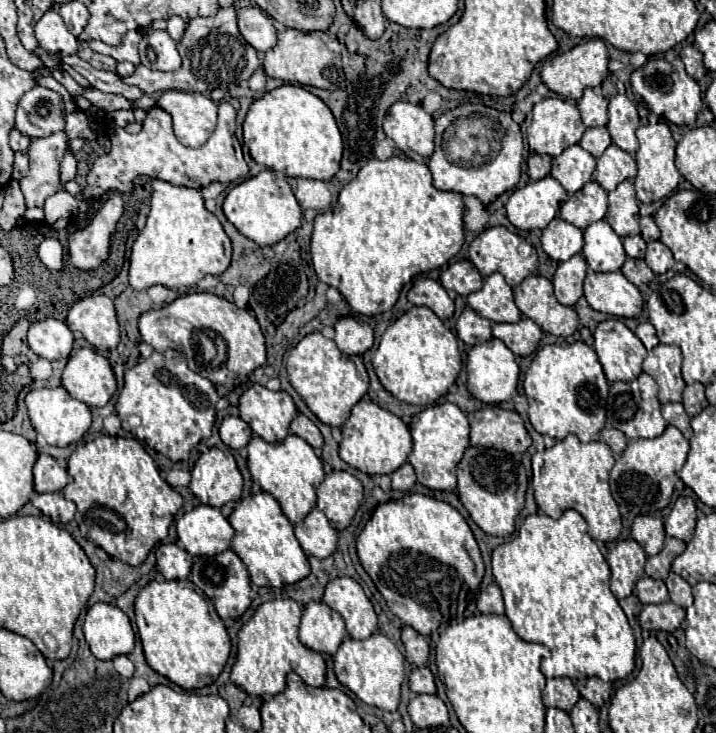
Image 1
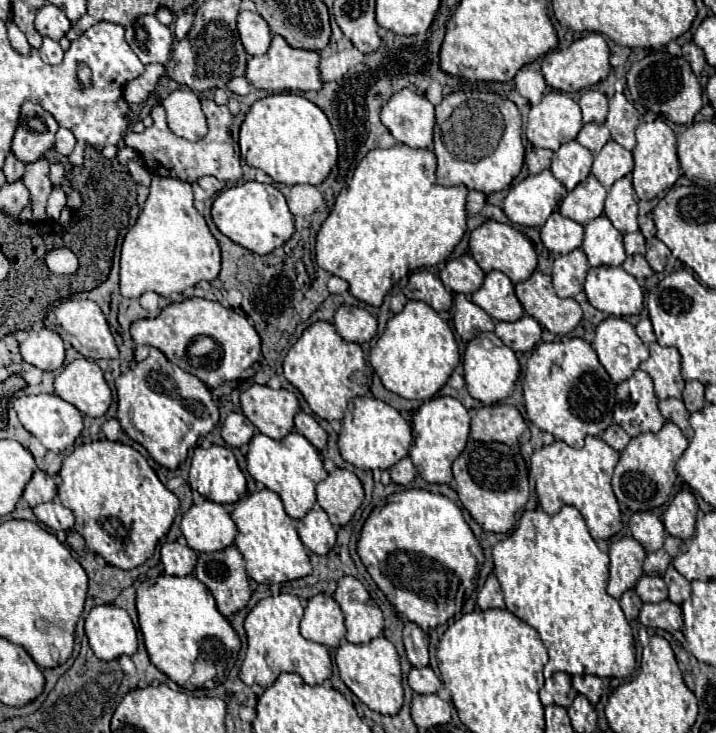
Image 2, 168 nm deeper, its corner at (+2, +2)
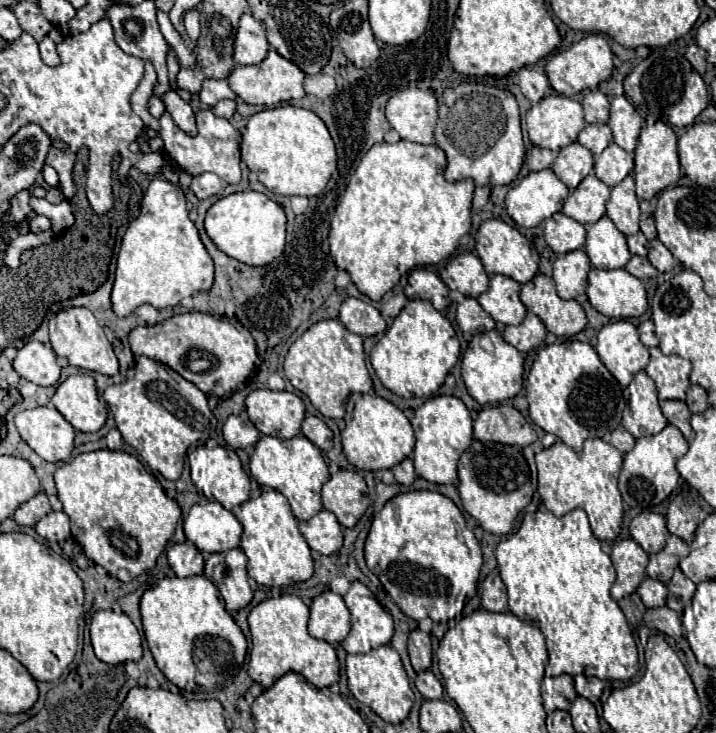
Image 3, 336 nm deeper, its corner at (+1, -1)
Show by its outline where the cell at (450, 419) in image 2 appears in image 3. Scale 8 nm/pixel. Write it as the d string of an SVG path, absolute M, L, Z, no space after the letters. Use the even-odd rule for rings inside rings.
M438 395L428 399L414 415L412 419L416 447L412 453L412 459L404 459L402 463L392 467L392 473L400 485L410 487L416 479L416 473L432 483L458 483L456 465L460 455L472 445L472 415L466 409L466 405L458 397L450 395ZM414 461L414 465L412 465ZM416 467L416 469L414 469Z

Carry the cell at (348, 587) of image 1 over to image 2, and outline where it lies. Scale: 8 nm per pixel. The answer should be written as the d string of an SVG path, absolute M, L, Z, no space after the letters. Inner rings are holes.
M339 578L333 600L341 606L345 614L349 642L365 644L367 640L373 640L383 632L383 614L357 578Z

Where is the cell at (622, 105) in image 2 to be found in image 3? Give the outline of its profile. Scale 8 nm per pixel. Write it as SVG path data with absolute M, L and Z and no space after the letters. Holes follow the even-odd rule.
M612 97L610 105L608 127L614 133L614 143L632 155L642 129L642 117L626 97Z

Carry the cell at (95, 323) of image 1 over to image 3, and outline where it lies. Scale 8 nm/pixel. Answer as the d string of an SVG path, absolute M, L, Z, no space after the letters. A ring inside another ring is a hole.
M86 307L62 309L54 317L54 329L50 329L50 345L56 353L56 357L66 357L68 363L74 367L80 367L84 371L110 375L110 377L114 377L118 373L118 359L112 351L112 345L108 343L104 331L98 325L92 311Z

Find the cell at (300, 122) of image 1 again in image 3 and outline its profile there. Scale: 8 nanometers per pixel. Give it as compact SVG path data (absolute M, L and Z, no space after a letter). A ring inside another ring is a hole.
M280 105L252 115L242 135L242 161L276 195L316 197L336 169L336 149L324 121L308 109Z

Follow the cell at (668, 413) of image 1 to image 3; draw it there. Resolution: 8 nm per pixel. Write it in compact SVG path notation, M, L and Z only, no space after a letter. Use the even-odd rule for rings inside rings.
M660 401L662 413L668 419L670 425L678 427L682 431L682 435L688 439L688 443L694 439L694 431L690 427L690 409L686 407L684 401Z

